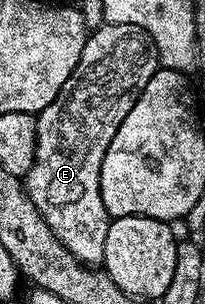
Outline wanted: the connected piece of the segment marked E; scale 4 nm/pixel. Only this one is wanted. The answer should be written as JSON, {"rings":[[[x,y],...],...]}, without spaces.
{"rings":[[[106,23],[100,26],[96,33],[94,30],[88,36],[81,59],[77,59],[77,67],[73,67],[73,75],[65,79],[57,99],[53,99],[49,107],[37,114],[35,161],[25,176],[27,196],[53,235],[65,243],[67,250],[77,260],[92,267],[98,266],[103,260],[109,224],[107,208],[101,199],[101,163],[105,159],[105,151],[109,151],[109,143],[113,135],[117,135],[117,127],[121,127],[125,115],[129,115],[133,103],[137,103],[145,83],[149,83],[155,70],[160,68],[155,44],[141,27]]]}

